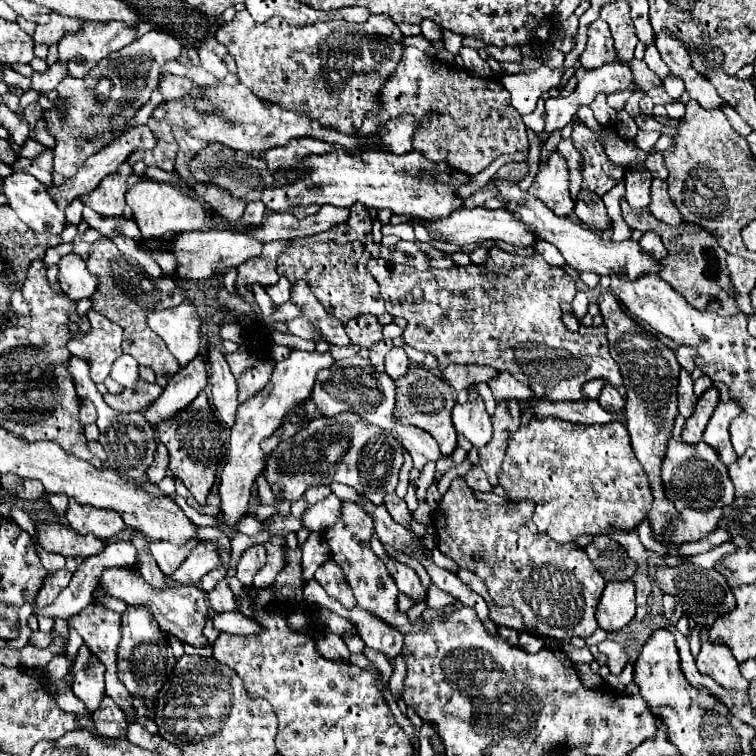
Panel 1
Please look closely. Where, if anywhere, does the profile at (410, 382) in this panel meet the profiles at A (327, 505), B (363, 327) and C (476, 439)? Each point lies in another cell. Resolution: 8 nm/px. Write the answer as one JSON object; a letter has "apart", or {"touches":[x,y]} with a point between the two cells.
{"A":"apart","B":"apart","C":{"touches":[451,418]}}

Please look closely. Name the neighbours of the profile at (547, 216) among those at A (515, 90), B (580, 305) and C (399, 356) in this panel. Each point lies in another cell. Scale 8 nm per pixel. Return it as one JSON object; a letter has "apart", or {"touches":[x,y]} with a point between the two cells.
{"A":"apart","B":"apart","C":"apart"}

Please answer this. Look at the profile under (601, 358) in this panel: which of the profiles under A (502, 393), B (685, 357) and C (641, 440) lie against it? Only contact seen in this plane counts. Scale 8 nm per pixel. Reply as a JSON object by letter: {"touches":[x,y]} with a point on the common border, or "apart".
{"A":{"touches":[520,383]},"B":"apart","C":{"touches":[617,364]}}

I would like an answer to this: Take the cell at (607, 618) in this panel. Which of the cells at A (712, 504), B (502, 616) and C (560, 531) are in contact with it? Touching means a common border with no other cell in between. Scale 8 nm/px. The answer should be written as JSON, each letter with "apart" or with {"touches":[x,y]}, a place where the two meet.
{"A":"apart","B":"apart","C":"apart"}

